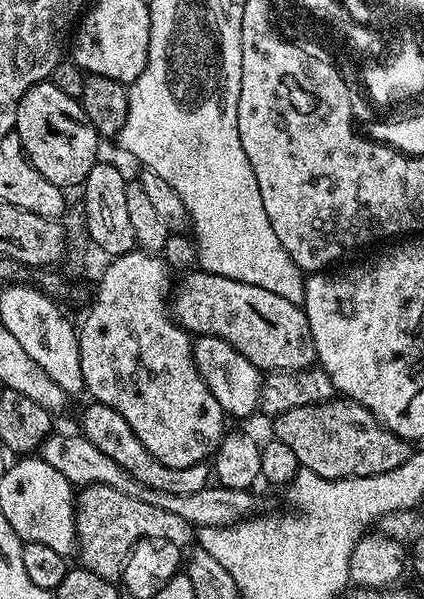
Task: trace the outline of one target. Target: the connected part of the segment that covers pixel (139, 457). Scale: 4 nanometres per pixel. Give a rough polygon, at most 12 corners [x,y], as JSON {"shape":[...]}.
{"shape":[[89,402],[80,431],[151,490],[195,494],[208,463],[163,466],[119,410]]}

